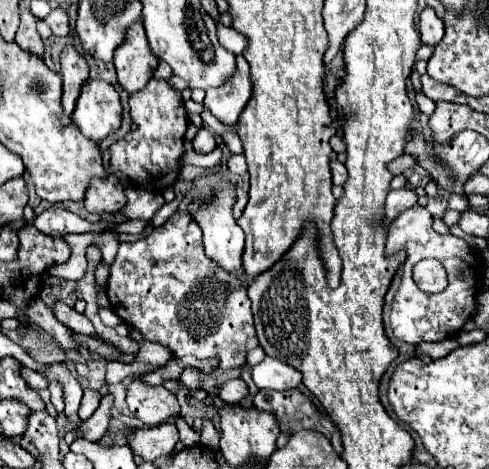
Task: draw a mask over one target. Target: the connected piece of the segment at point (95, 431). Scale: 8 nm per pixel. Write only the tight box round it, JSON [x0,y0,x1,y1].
[65,395,113,445]

